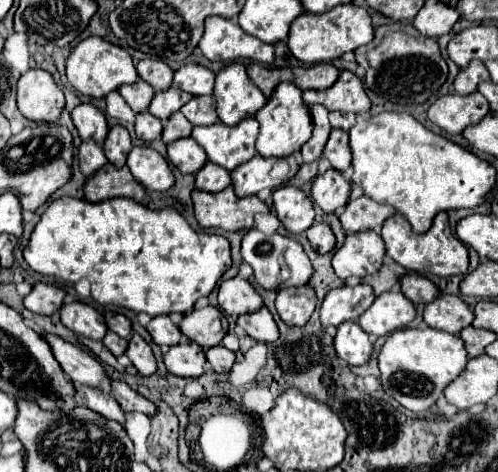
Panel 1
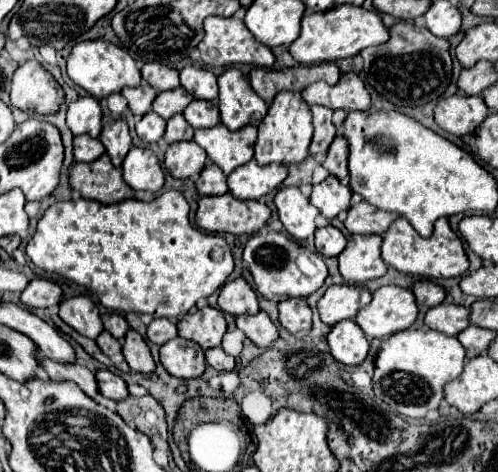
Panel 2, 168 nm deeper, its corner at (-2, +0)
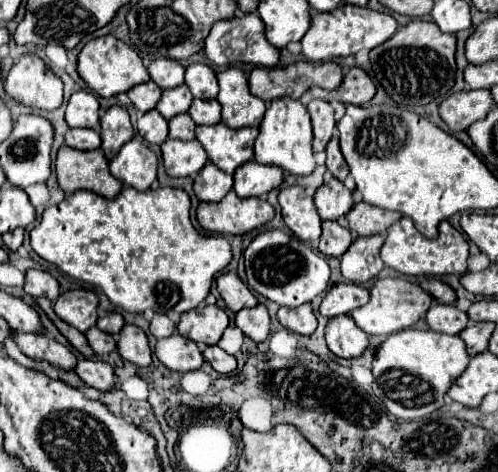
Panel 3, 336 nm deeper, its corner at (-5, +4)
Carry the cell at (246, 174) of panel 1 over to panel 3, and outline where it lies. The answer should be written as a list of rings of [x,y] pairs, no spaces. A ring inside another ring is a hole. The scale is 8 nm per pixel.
[[[247,162],[241,164],[233,174],[233,190],[239,198],[251,198],[251,196],[263,196],[269,190],[281,186],[283,182],[283,168],[279,166],[263,166],[259,162]]]

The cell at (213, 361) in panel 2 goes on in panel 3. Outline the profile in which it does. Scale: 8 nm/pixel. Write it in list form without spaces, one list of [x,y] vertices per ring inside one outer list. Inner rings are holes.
[[[207,346],[203,350],[203,356],[219,374],[229,374],[237,368],[237,360],[231,354],[227,354],[225,350],[221,350],[219,346]]]

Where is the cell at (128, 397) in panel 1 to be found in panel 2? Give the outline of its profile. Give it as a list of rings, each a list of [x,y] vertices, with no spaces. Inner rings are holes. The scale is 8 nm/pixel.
[[[96,370],[96,382],[98,382],[98,392],[104,398],[122,400],[122,398],[128,396],[126,382],[118,374],[114,374],[110,370]]]

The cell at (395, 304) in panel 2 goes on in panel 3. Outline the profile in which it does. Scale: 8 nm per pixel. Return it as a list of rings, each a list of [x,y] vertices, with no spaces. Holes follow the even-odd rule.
[[[383,278],[383,280],[377,280],[375,286],[371,288],[371,300],[365,306],[353,310],[351,318],[363,332],[371,336],[373,334],[387,336],[387,334],[411,328],[419,318],[425,316],[431,304],[433,304],[433,298],[427,296],[417,284],[411,284],[403,278]]]

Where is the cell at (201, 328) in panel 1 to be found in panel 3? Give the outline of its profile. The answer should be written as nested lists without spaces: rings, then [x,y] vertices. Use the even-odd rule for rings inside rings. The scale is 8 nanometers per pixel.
[[[213,304],[213,306],[195,308],[191,312],[185,312],[181,316],[181,322],[177,324],[177,332],[197,344],[209,346],[221,340],[227,324],[229,324],[229,318],[225,310]]]

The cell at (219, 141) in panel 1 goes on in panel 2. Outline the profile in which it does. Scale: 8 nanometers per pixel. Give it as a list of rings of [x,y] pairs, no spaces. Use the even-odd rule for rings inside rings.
[[[216,124],[212,128],[196,130],[194,140],[198,142],[198,146],[206,150],[208,158],[224,174],[230,174],[234,168],[252,160],[256,136],[258,136],[258,130],[254,126],[244,126],[232,132],[224,124]]]

